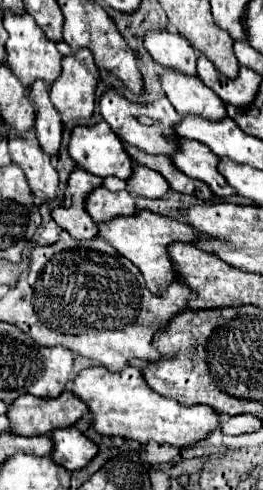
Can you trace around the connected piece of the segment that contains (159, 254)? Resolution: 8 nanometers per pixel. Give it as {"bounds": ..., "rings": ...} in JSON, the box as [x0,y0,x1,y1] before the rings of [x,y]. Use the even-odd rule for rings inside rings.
{"bounds":[98,210,202,294],"rings":[[[148,210],[136,212],[136,216],[108,220],[104,224],[98,224],[98,228],[100,228],[98,236],[110,242],[122,256],[126,256],[144,274],[146,286],[152,294],[162,294],[162,290],[166,290],[166,286],[170,286],[170,282],[178,278],[178,272],[168,254],[168,246],[174,242],[194,242],[194,244],[202,242],[202,234],[198,234],[198,230],[194,230],[186,222],[160,216]]]}

